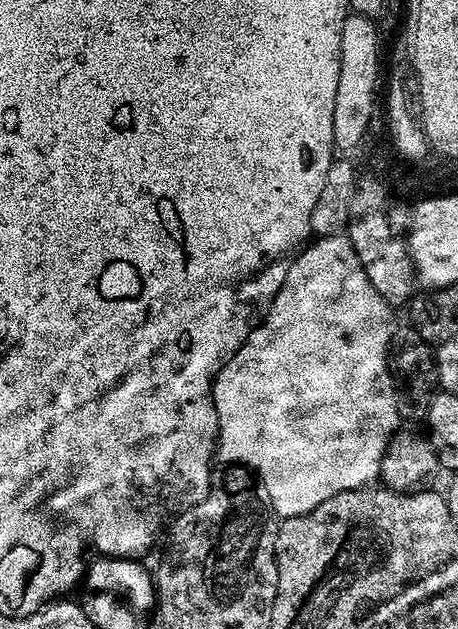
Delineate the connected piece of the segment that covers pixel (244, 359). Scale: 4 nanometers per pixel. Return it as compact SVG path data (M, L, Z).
M340 234L314 238L308 246L297 252L297 258L287 269L287 277L283 277L283 285L279 293L275 293L275 301L271 301L264 319L213 379L213 404L217 414L216 458L220 462L222 459L222 464L225 465L244 465L261 479L273 511L281 519L299 517L303 513L311 512L335 494L366 488L378 482L381 458L389 440L393 438L393 432L399 427L397 391L393 387L393 374L389 372L389 342L395 330L393 311L394 308L375 289L375 285L371 285L348 237Z

